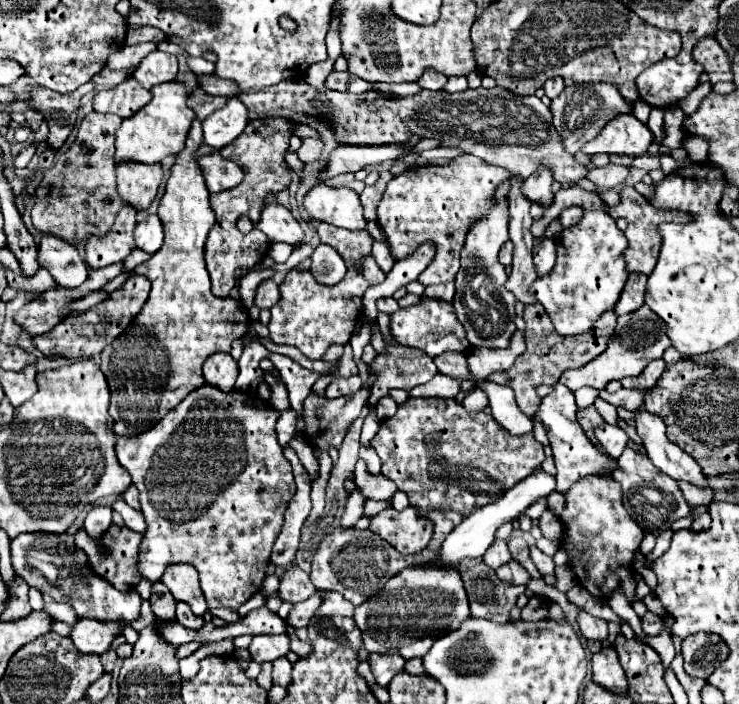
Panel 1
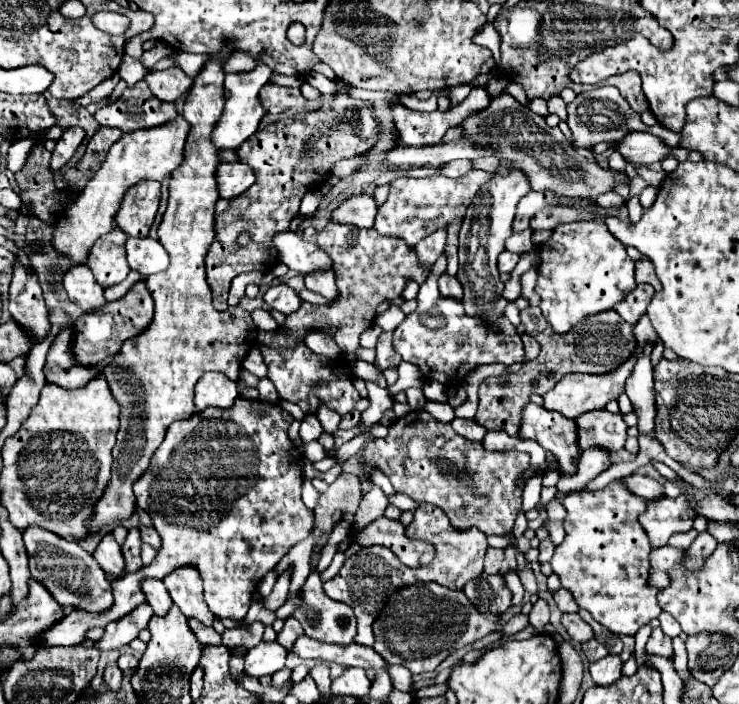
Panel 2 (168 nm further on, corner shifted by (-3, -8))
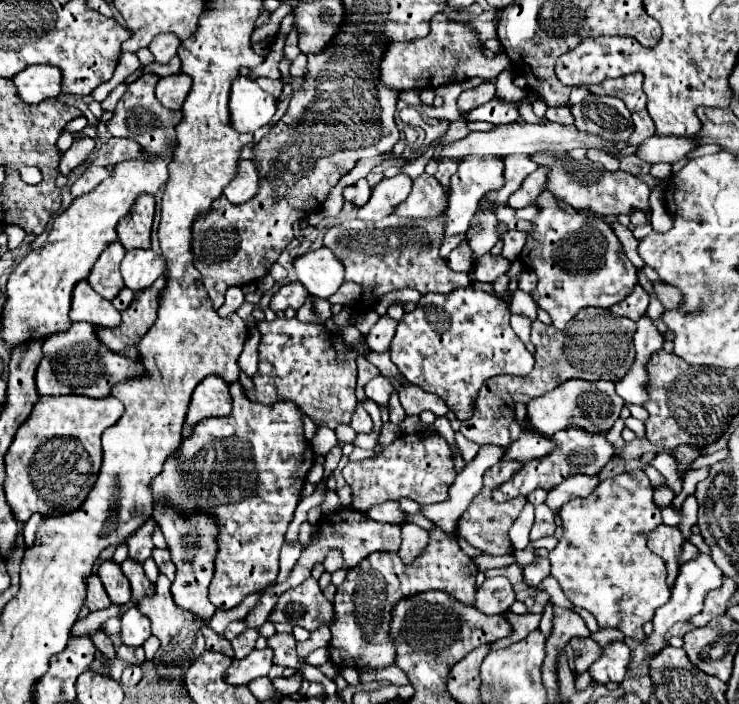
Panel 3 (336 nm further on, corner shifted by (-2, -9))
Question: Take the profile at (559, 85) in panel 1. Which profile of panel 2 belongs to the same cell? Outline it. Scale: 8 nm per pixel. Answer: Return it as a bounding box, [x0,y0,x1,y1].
[548,97,566,121]

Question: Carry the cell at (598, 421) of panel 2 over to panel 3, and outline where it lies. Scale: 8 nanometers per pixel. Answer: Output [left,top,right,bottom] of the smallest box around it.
[493,428,613,502]

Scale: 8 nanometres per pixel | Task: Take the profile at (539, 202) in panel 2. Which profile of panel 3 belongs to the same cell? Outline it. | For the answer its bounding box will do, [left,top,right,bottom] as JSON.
[503,230,527,260]

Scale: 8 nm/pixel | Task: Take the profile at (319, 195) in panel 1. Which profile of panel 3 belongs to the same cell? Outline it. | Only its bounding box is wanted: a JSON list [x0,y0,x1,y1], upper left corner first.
[359,174,411,220]

